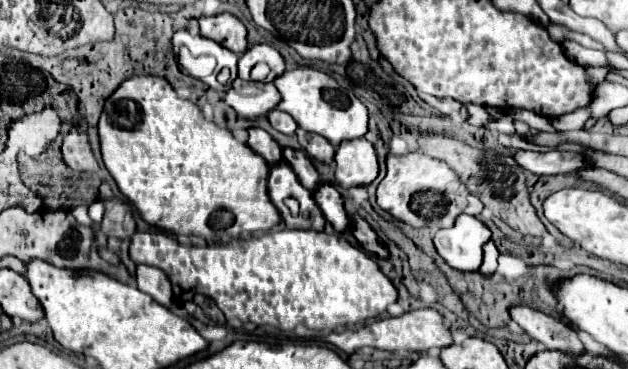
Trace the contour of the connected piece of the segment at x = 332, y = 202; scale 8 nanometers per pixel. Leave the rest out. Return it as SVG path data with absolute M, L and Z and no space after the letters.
M321 182L315 188L313 196L319 208L323 210L327 222L331 222L331 226L335 228L335 232L345 232L349 228L349 216L343 206L343 196L337 192L337 188L331 186L329 182Z

